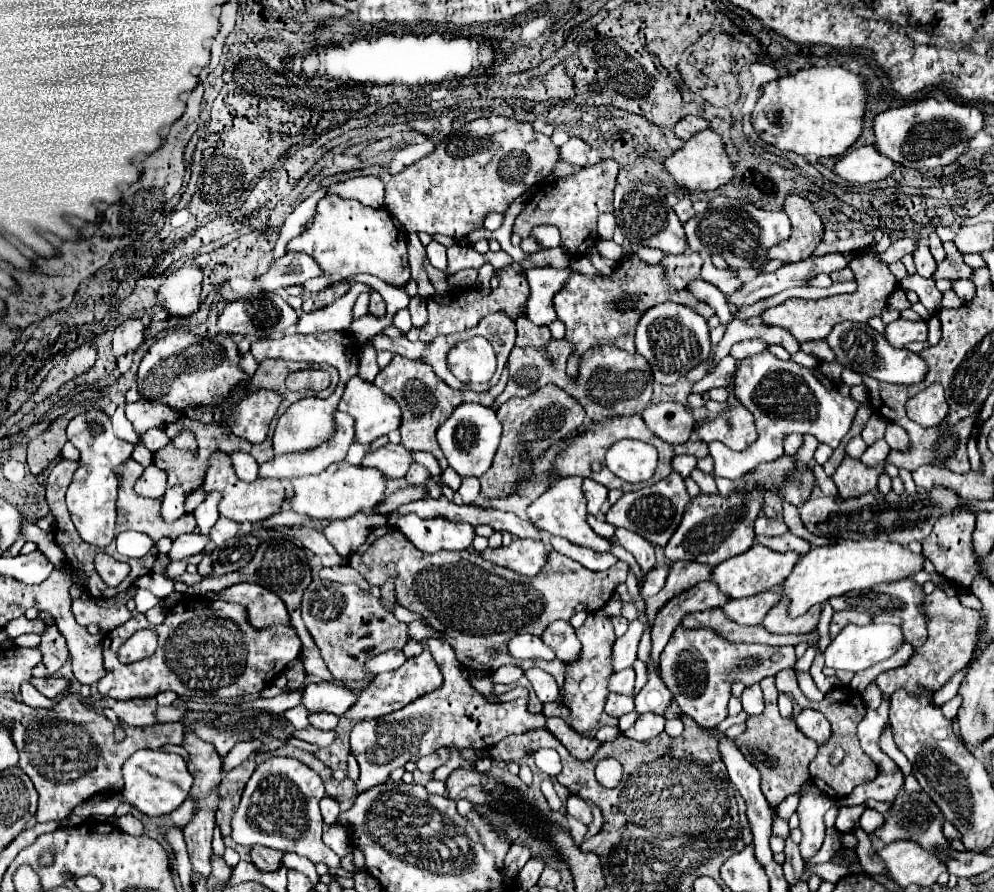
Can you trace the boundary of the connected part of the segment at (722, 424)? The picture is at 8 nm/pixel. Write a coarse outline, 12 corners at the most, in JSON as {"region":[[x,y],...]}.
{"region":[[728,376],[728,408],[698,420],[704,442],[720,440],[746,450],[758,438],[754,416],[734,396]]}

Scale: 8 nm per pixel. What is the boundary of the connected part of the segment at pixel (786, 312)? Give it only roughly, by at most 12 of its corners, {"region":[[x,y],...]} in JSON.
{"region":[[872,252],[851,257],[858,290],[764,310],[798,342],[880,316],[896,278]]}

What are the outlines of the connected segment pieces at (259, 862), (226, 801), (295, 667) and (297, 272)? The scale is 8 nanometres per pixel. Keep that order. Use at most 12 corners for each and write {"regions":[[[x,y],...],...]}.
{"regions":[[[254,846],[252,864],[262,872],[282,868],[282,852]],[[248,758],[222,778],[216,824],[230,834],[230,818],[256,762]],[[300,658],[292,660],[286,670],[286,690],[296,690],[306,680]],[[286,252],[258,278],[262,292],[304,284],[320,274],[308,254]]]}

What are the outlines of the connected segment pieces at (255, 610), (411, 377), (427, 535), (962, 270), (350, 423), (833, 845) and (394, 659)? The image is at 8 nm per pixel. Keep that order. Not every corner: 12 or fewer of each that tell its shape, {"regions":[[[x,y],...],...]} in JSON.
{"regions":[[[234,584],[212,600],[246,606],[256,630],[290,626],[284,602],[258,584]],[[402,356],[374,380],[402,410],[402,446],[448,462],[436,430],[464,402],[492,406],[486,392],[452,390],[430,366]],[[398,516],[420,550],[466,550],[474,526],[444,516]],[[944,242],[946,258],[936,266],[934,280],[970,278],[956,244]],[[334,412],[324,444],[260,466],[264,478],[318,474],[354,442],[354,420]],[[827,828],[824,843],[805,866],[830,861],[842,847],[835,828]],[[386,650],[366,668],[374,674],[400,668],[406,660],[402,650]]]}

